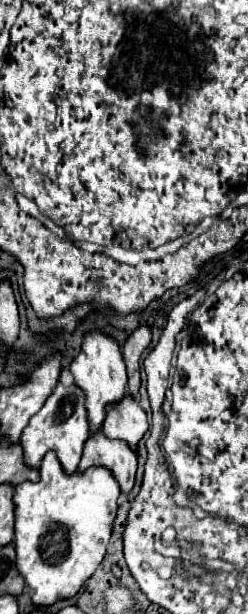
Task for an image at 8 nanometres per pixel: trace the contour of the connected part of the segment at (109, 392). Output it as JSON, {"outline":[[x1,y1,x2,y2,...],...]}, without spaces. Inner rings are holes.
{"outline":[[89,333,83,339,81,353,71,363,71,373,75,379,75,385,85,393,85,409,89,419,89,435,101,429,103,419,107,415,107,407,119,403,127,393,127,373,123,369,123,357,121,347,115,339,103,335,103,333]]}

